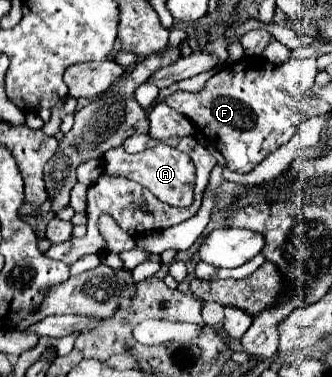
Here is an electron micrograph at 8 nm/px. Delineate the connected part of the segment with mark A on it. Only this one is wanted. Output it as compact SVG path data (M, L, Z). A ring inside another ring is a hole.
M158 144L156 148L150 148L150 150L140 152L140 154L126 154L126 152L110 150L104 154L104 170L108 174L122 174L122 176L142 184L154 196L158 196L162 202L166 202L170 206L186 208L194 200L194 178L196 178L194 162L184 152L174 150L170 146L164 146L164 144ZM136 156L140 160L136 160Z

